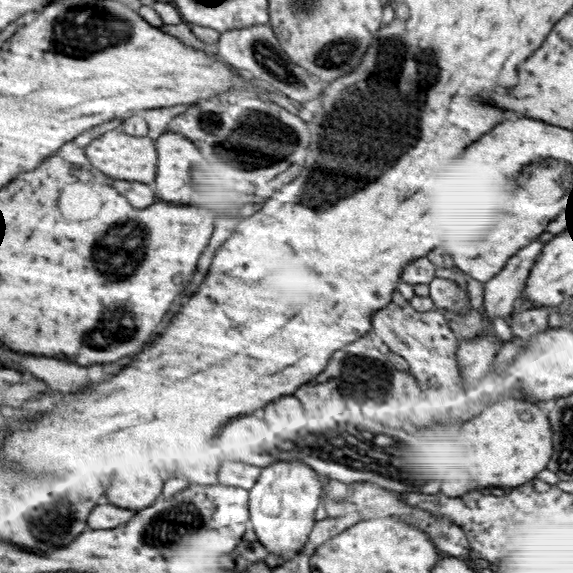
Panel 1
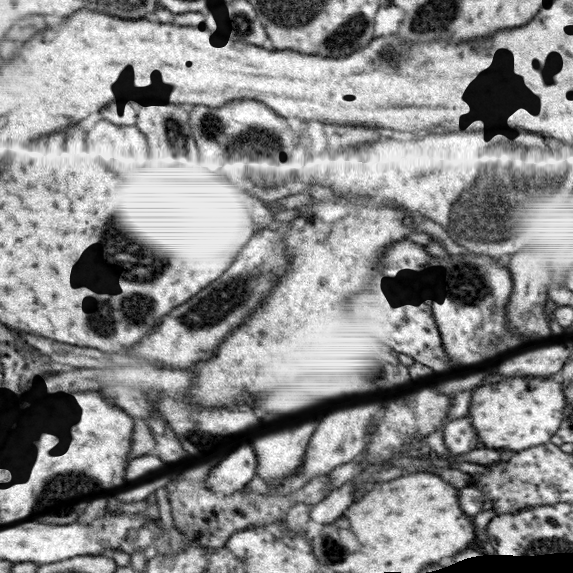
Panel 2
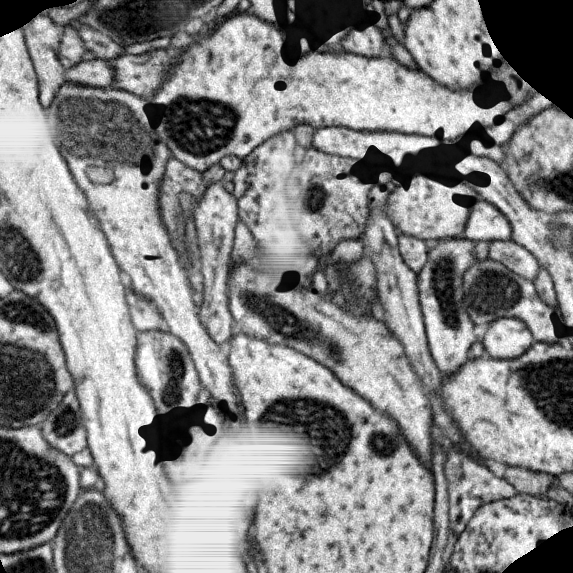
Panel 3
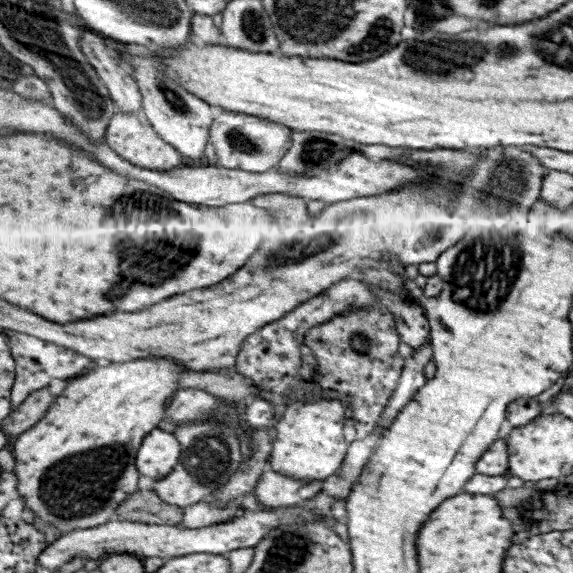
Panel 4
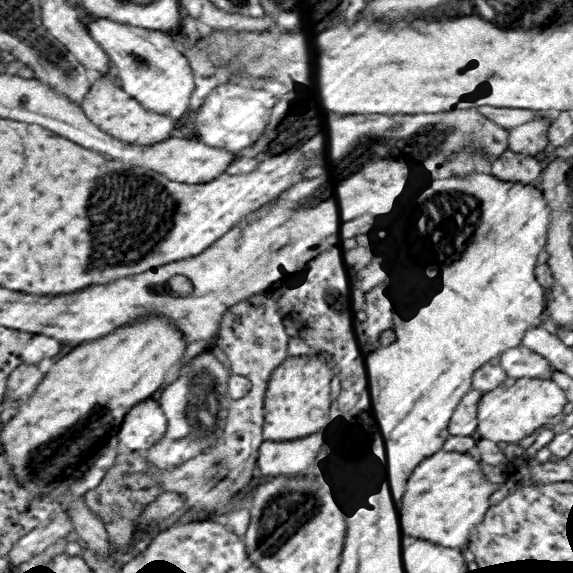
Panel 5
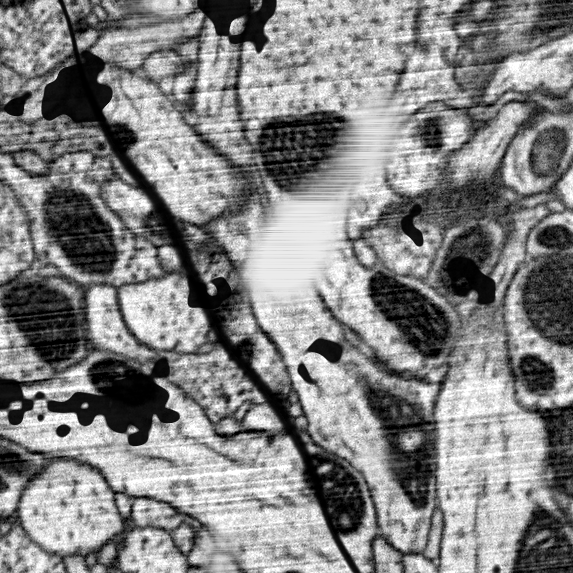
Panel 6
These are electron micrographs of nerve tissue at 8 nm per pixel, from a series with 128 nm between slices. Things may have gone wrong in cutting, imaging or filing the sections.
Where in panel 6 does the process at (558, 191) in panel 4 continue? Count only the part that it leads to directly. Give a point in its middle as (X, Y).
(421, 572)

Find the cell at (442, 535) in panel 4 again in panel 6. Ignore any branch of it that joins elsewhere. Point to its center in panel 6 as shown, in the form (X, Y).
(67, 509)

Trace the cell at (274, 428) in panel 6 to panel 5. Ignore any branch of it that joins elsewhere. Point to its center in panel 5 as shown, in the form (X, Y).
(379, 309)

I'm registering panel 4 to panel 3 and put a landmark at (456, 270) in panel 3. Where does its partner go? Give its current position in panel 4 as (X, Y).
(235, 446)

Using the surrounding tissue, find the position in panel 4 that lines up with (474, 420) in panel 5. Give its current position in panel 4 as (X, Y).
(514, 458)

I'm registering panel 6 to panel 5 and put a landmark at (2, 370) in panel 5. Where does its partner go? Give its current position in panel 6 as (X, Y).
(161, 33)

